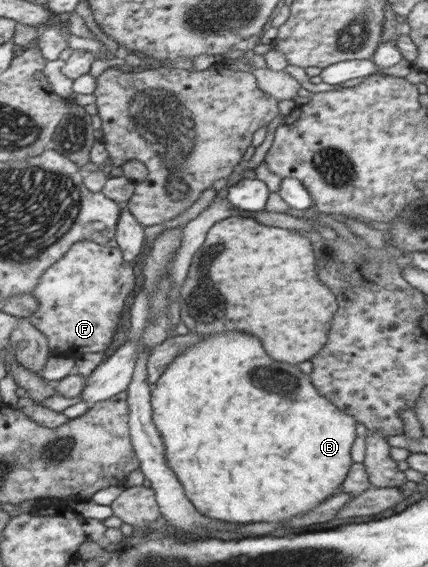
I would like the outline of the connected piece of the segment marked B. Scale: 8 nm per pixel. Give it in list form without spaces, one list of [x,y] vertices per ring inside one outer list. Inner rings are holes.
[[[220,332],[220,334],[202,335],[202,339],[190,347],[186,347],[180,355],[174,357],[174,361],[168,363],[164,373],[152,387],[151,392],[152,419],[156,429],[162,435],[164,447],[166,447],[166,461],[178,481],[184,487],[184,494],[192,505],[209,518],[228,523],[254,523],[274,522],[284,523],[295,516],[302,515],[310,509],[318,506],[324,499],[328,499],[338,492],[340,485],[346,479],[350,467],[353,465],[350,457],[350,448],[356,440],[356,425],[359,423],[356,417],[340,411],[330,399],[321,395],[310,382],[310,377],[303,374],[298,365],[291,365],[276,360],[266,360],[266,352],[260,344],[260,340],[252,334],[242,332]]]

